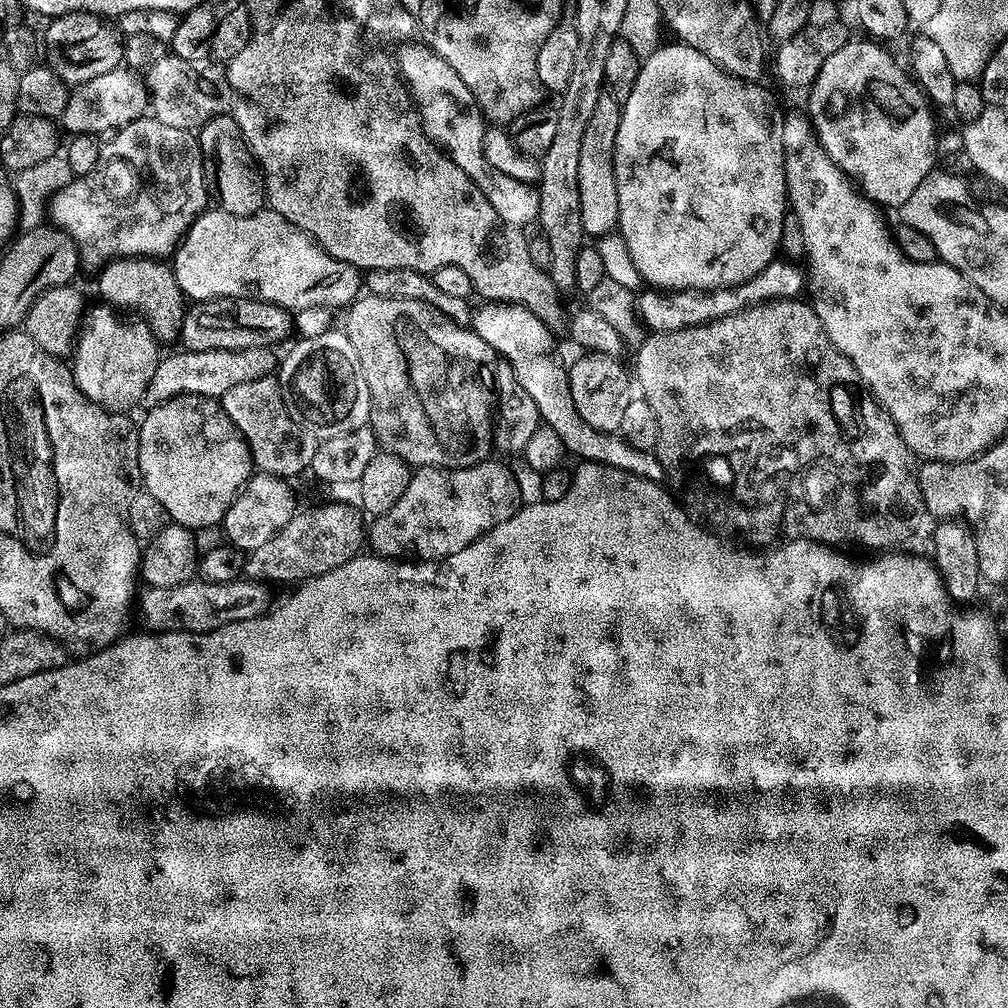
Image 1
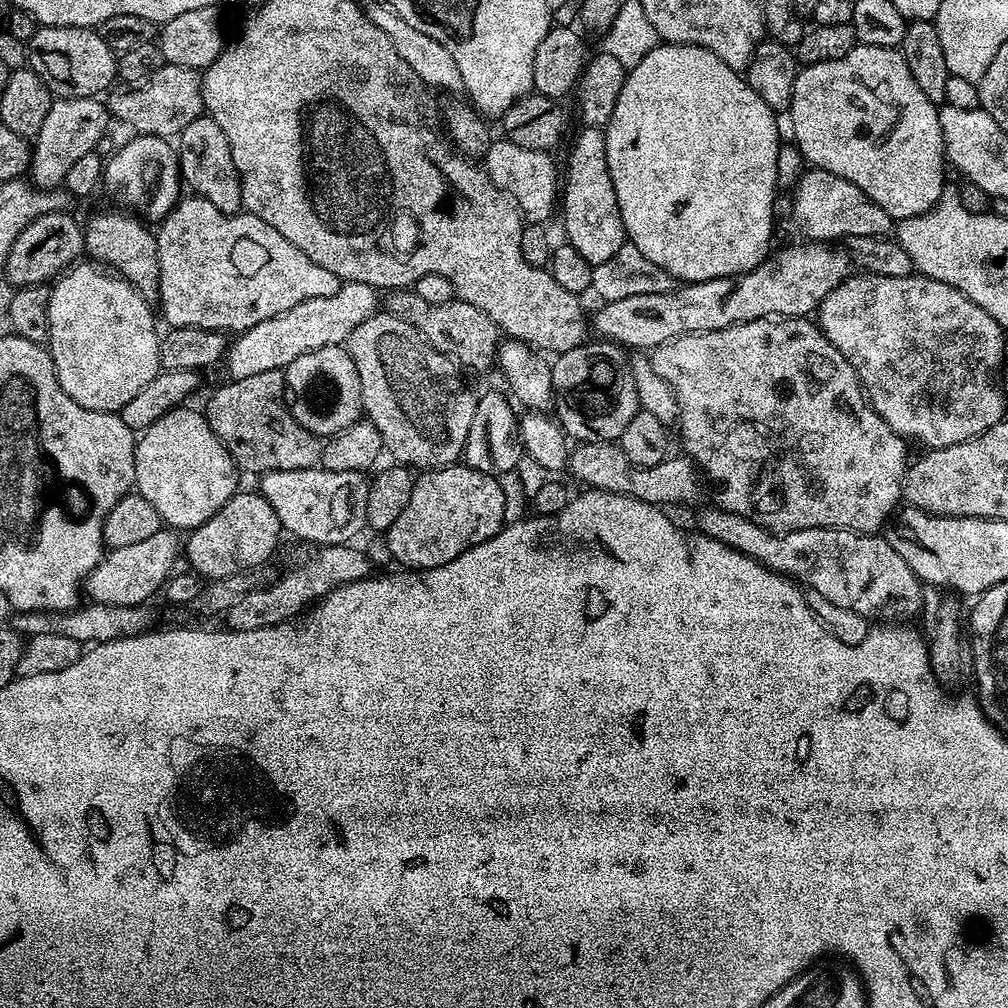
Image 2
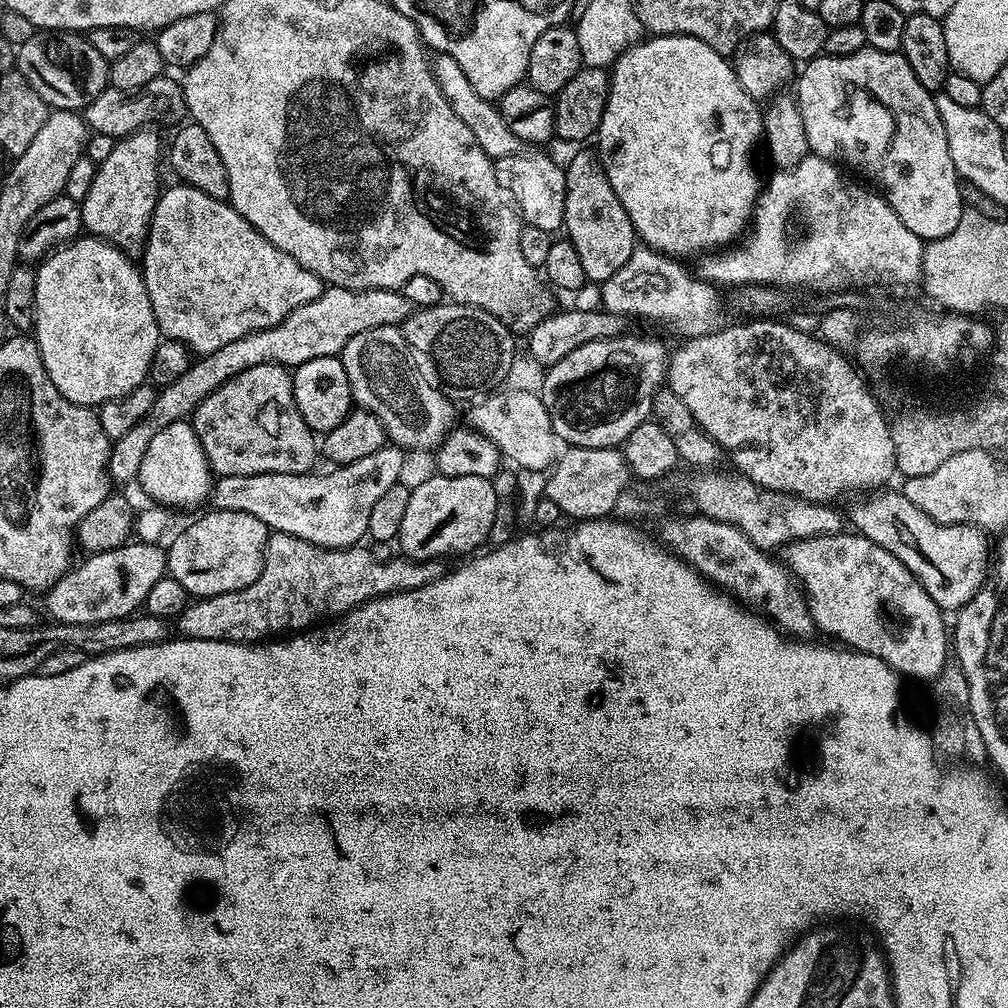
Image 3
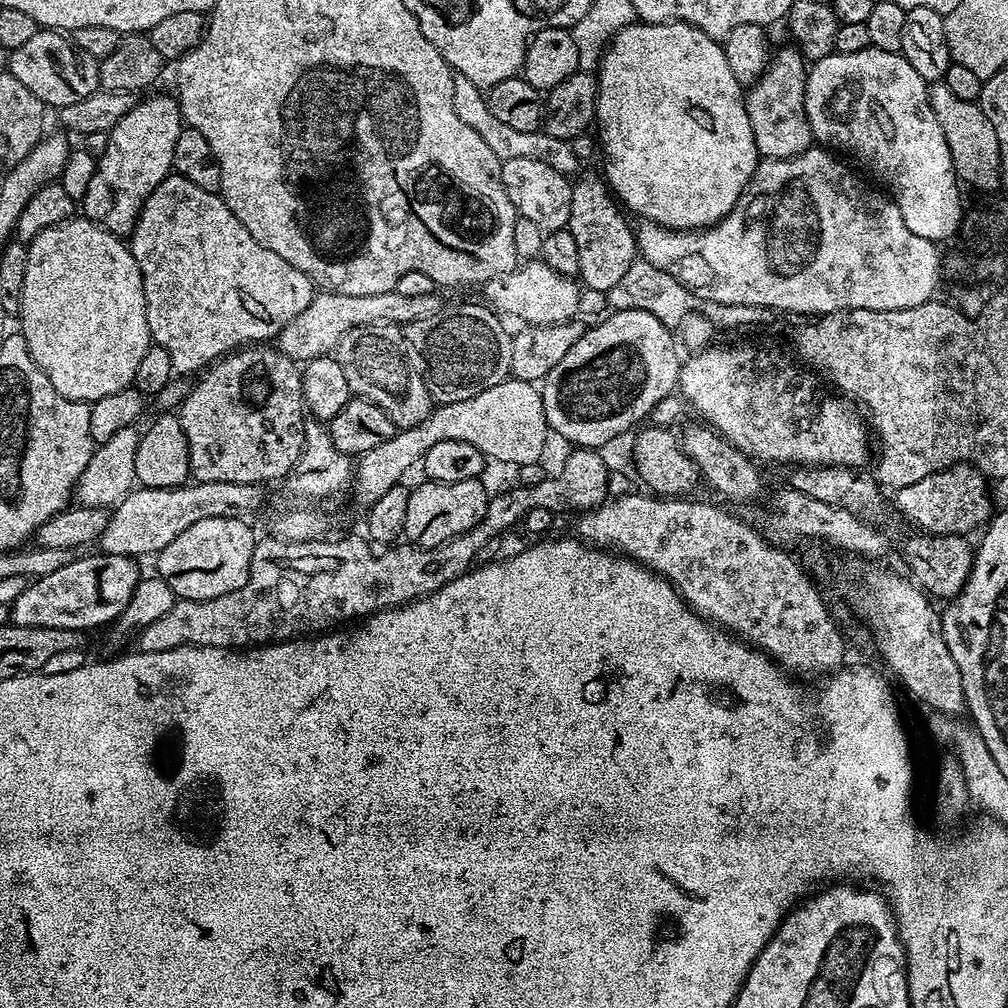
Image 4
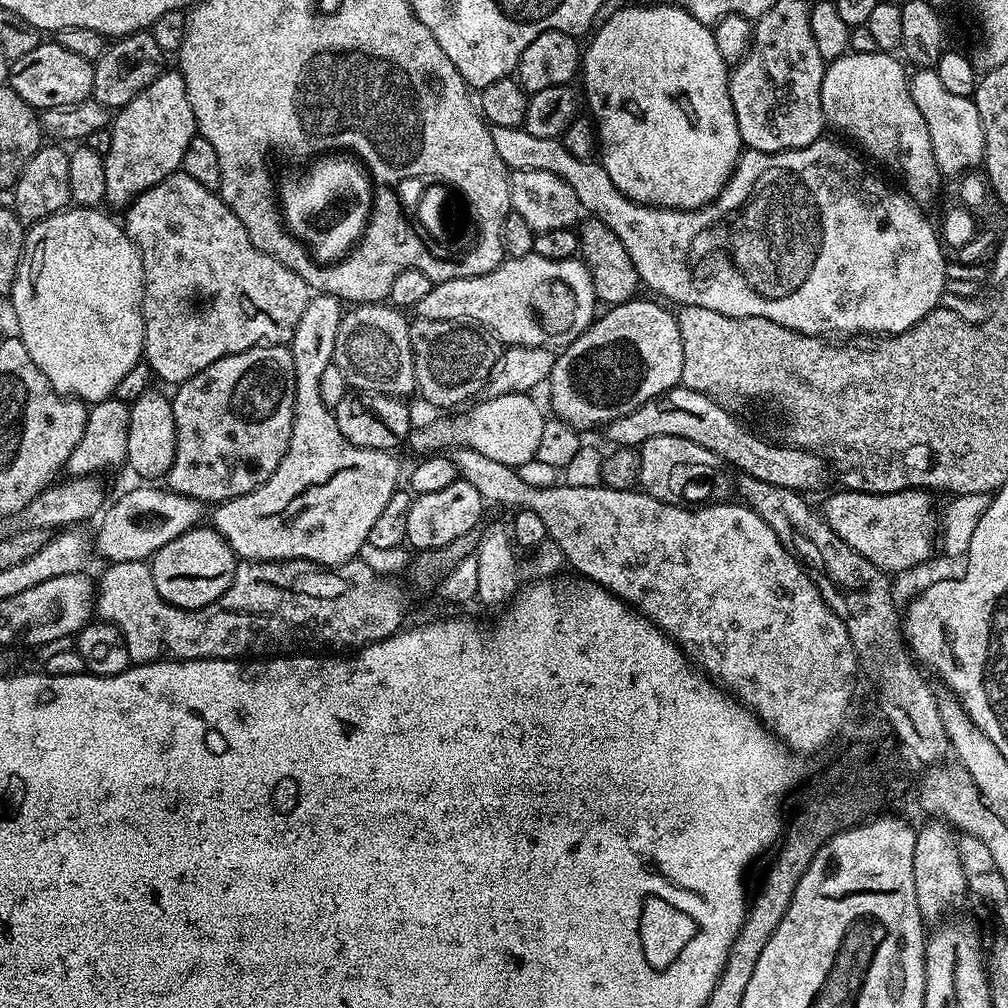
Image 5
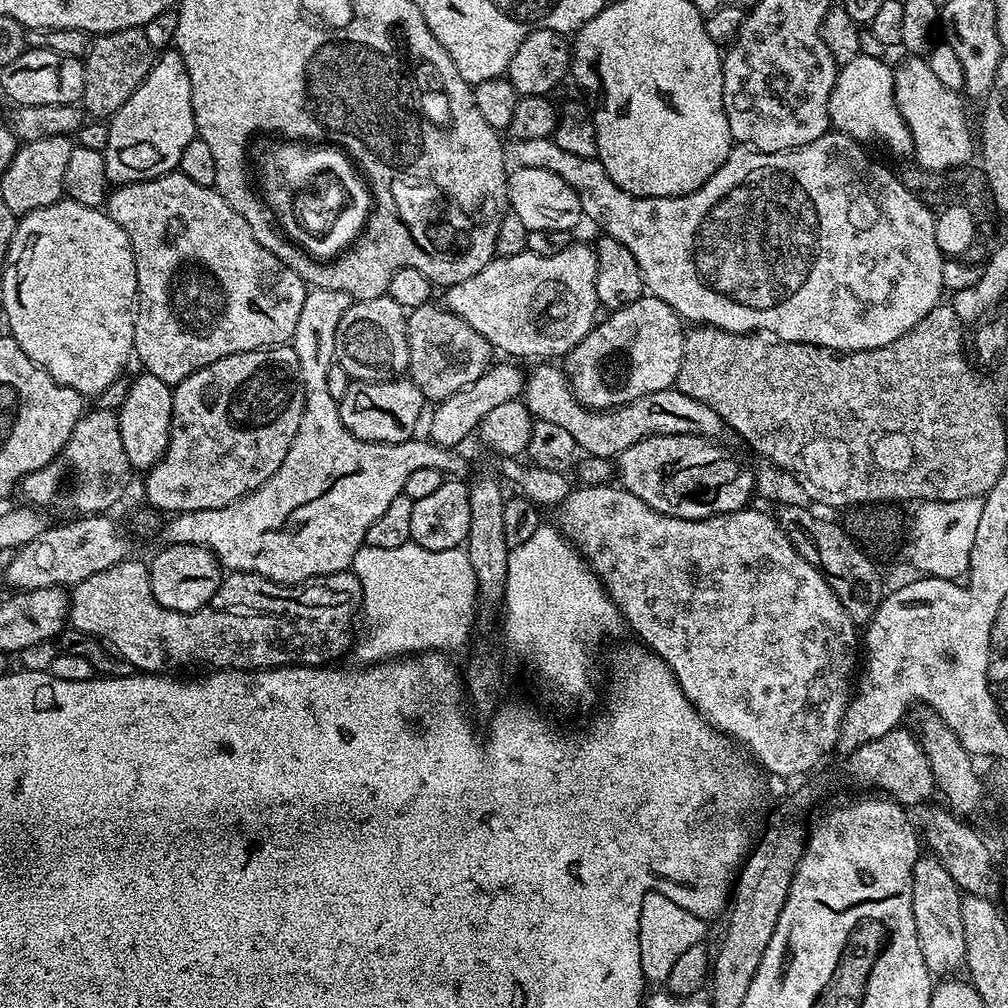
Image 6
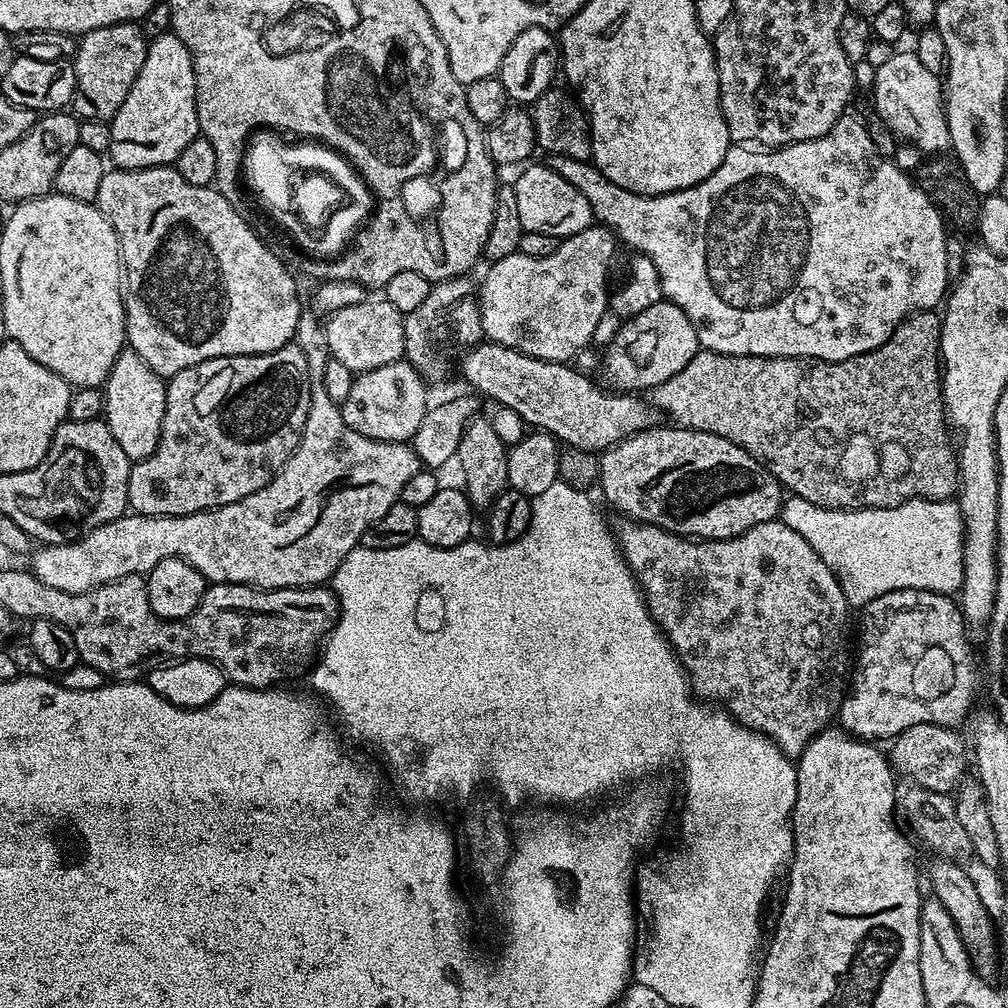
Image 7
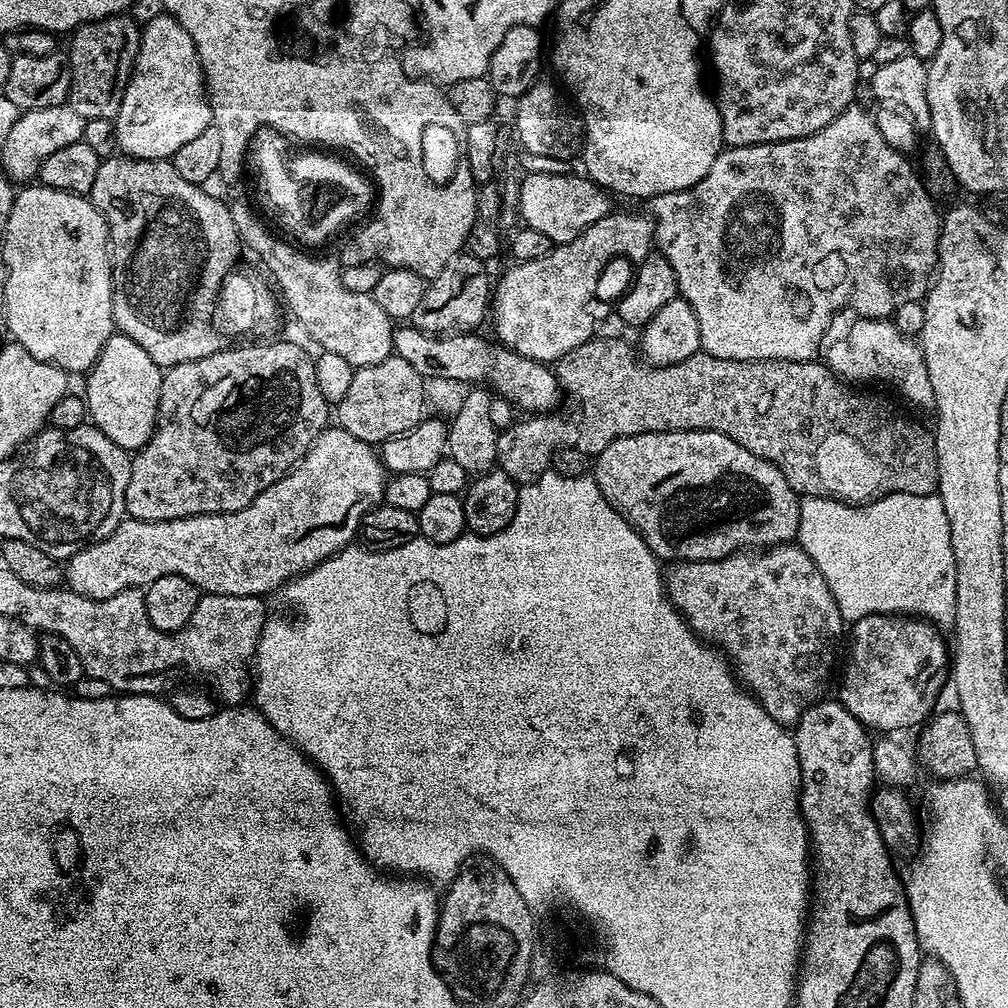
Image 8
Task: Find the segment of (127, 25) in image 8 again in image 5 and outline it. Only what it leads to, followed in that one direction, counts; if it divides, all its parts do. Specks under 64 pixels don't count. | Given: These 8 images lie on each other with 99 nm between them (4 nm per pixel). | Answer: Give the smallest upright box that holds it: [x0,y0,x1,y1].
[91,31,166,110]

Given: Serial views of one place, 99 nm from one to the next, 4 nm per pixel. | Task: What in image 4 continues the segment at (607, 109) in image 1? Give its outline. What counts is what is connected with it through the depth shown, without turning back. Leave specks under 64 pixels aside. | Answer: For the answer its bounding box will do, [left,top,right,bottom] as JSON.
[568,175,638,293]

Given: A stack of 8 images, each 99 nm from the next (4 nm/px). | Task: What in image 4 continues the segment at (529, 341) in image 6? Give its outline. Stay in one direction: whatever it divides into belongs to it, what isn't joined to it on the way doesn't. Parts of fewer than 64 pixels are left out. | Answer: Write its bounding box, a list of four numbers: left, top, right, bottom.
[275,262,582,362]

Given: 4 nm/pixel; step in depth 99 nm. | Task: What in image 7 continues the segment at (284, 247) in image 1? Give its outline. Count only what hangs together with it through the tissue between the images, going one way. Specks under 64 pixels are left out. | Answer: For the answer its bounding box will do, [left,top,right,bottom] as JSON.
[94,166,302,378]

